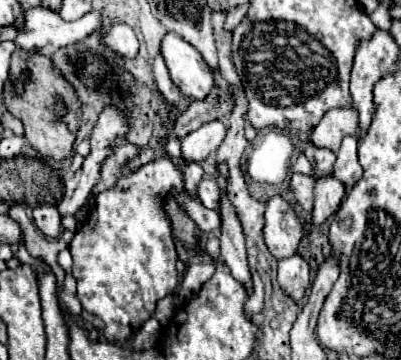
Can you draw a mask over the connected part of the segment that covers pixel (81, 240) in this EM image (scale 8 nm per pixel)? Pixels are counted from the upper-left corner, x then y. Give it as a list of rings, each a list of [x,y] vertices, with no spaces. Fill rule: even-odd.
[[[163,156],[153,160],[135,172],[117,178],[111,190],[97,194],[95,210],[89,220],[75,232],[69,250],[73,256],[73,276],[77,280],[77,298],[83,310],[99,316],[105,322],[105,338],[111,342],[123,342],[139,330],[139,326],[151,318],[157,300],[171,294],[177,286],[177,250],[173,242],[171,220],[165,212],[165,200],[185,190],[185,180],[179,166]]]

